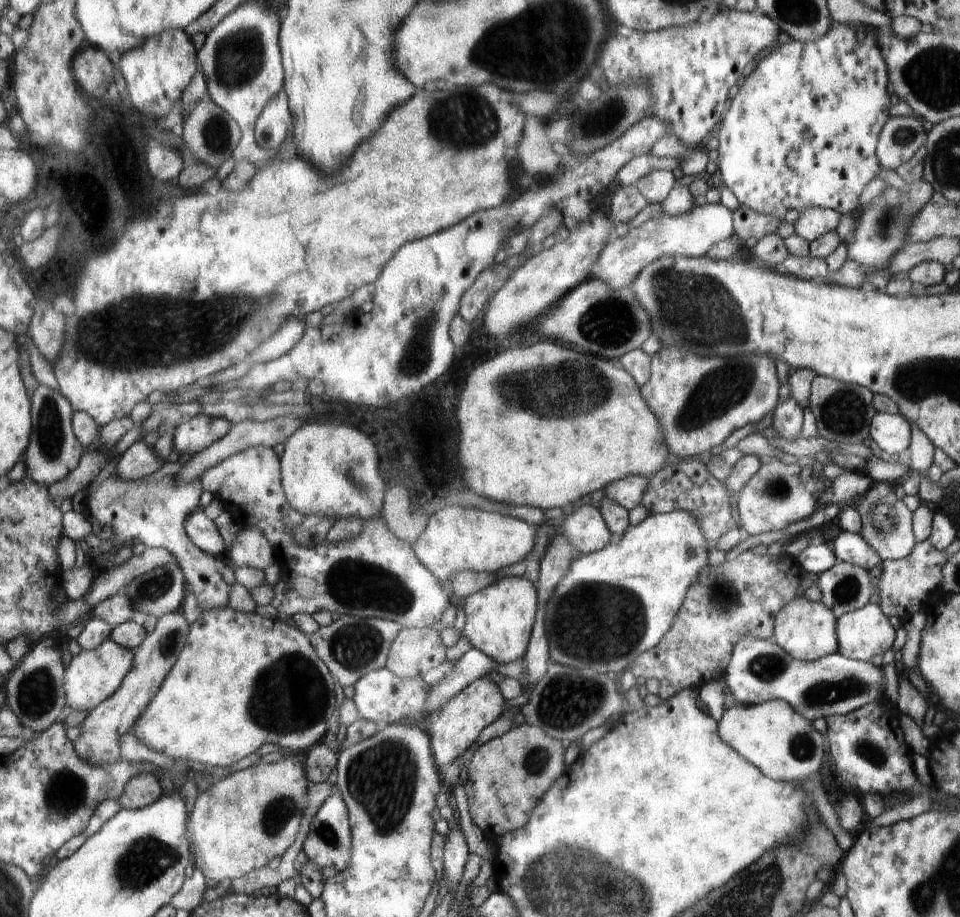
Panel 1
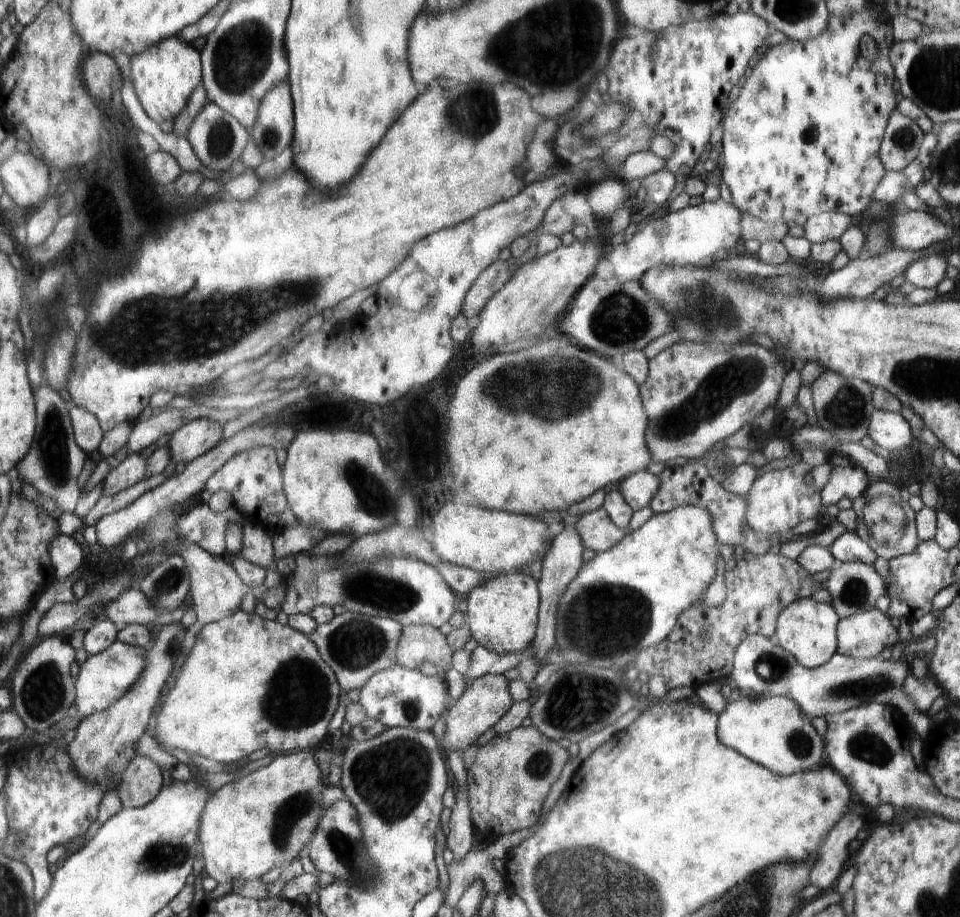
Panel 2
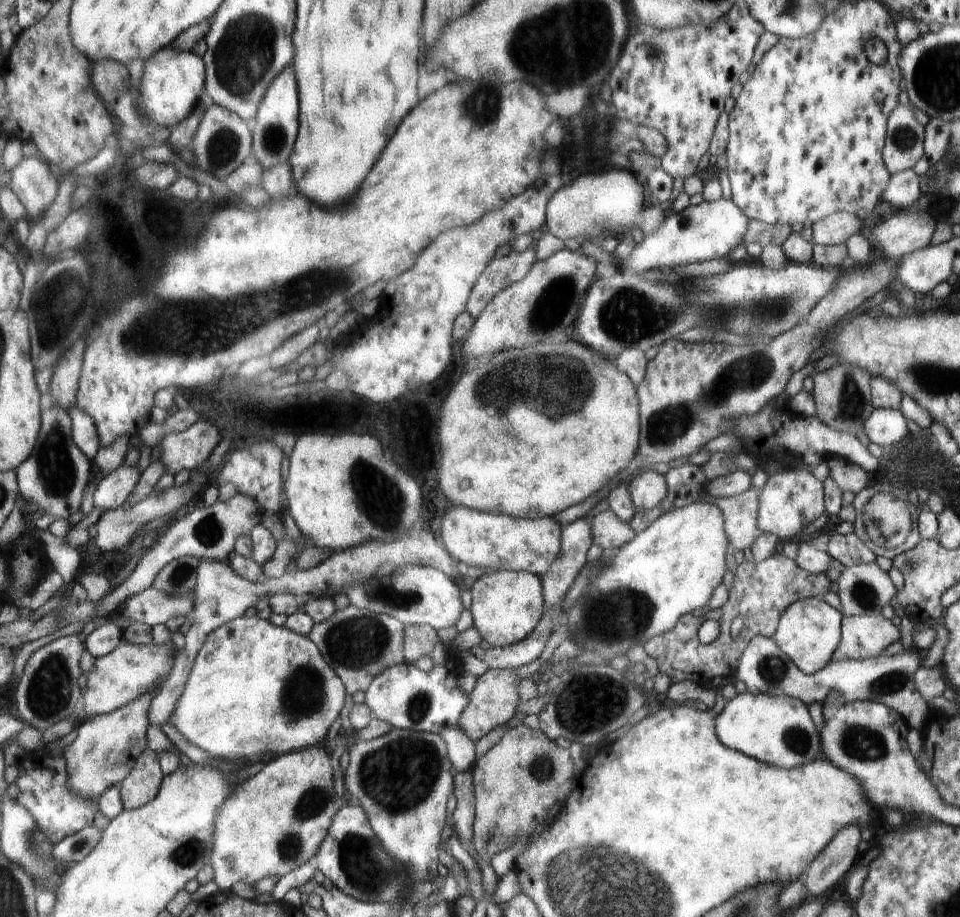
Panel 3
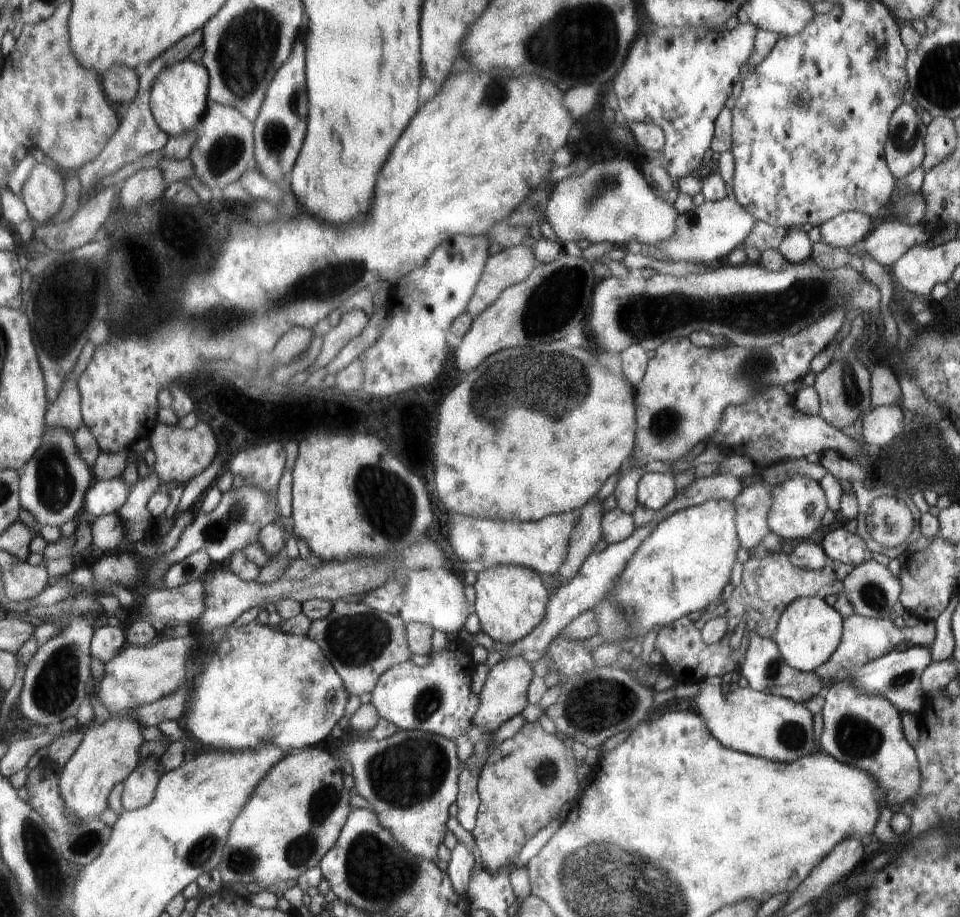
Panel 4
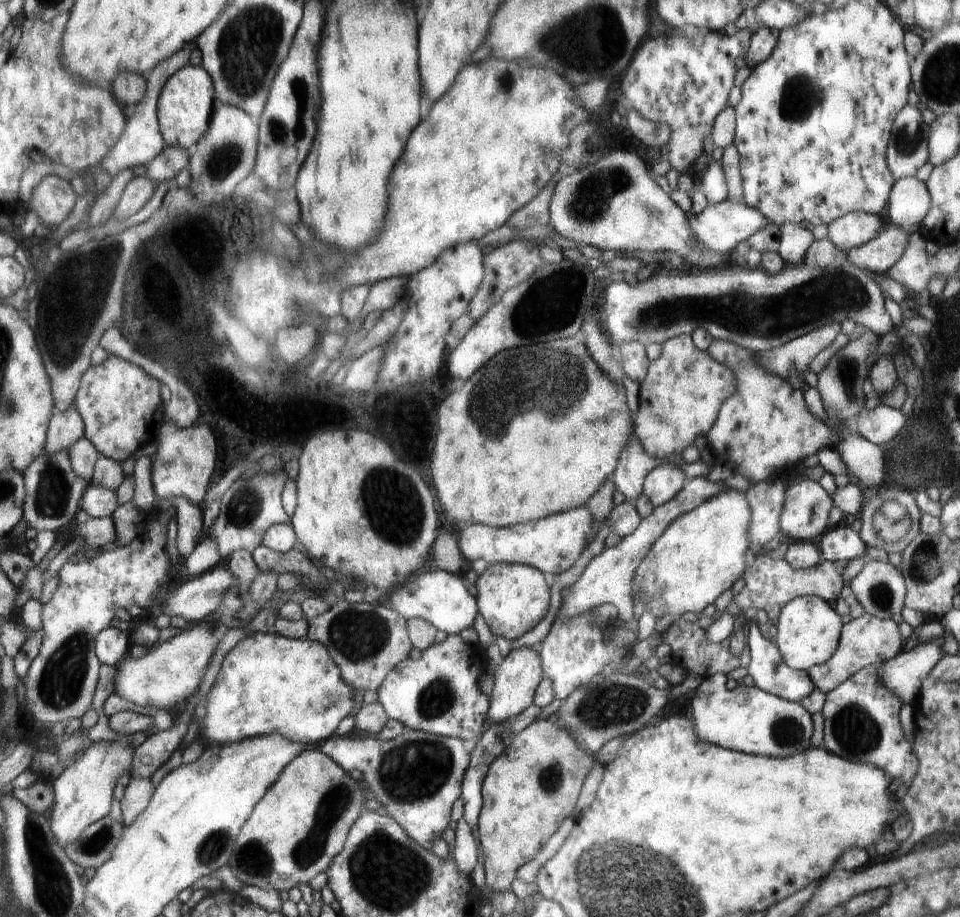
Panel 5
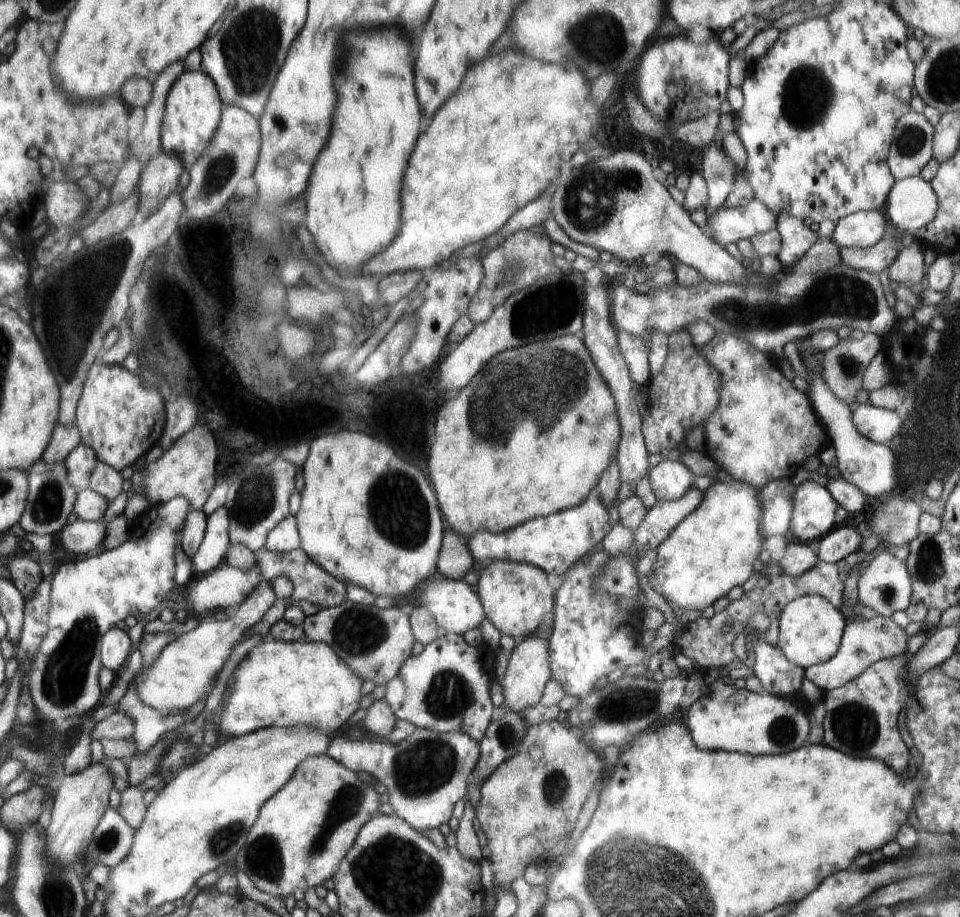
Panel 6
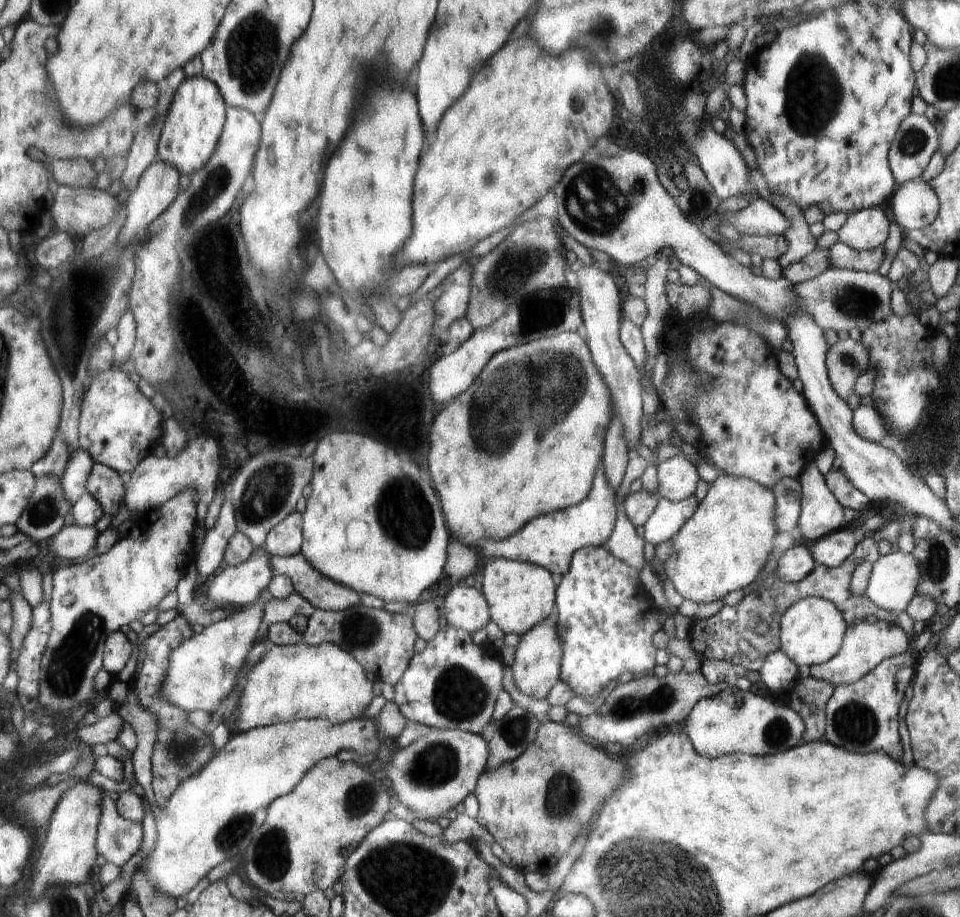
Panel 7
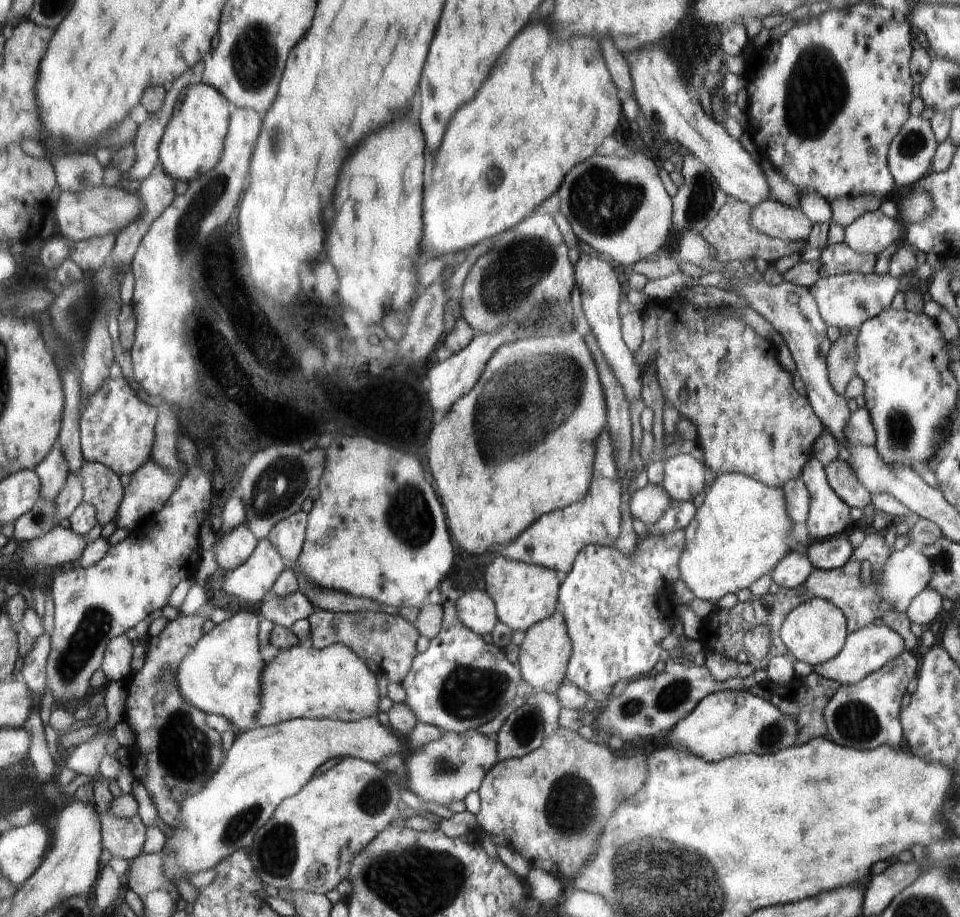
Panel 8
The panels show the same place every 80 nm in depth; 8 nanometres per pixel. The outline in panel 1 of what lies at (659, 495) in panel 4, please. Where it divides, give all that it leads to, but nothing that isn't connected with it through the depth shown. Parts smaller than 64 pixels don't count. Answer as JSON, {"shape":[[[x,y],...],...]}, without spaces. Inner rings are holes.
{"shape":[[[629,476],[606,486],[605,496],[621,504],[627,511],[631,511],[641,504],[646,489],[649,489],[649,478]]]}

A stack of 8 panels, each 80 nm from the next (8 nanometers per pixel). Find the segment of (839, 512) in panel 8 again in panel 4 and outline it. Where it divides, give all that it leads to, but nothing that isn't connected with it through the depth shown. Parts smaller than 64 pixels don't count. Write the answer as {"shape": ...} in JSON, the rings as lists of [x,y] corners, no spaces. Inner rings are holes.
{"shape":[[[796,476],[784,482],[783,485],[774,486],[771,489],[773,490],[773,505],[769,512],[771,531],[778,534],[782,541],[790,543],[810,540],[812,532],[816,532],[822,526],[822,516],[828,508],[821,484],[810,480],[810,477]]]}

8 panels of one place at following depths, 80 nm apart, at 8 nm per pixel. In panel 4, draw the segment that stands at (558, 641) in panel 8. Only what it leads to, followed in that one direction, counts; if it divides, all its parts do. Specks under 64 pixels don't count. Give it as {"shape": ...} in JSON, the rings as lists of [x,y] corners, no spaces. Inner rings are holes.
{"shape":[[[505,657],[491,668],[482,690],[482,706],[475,715],[475,725],[478,725],[478,733],[486,729],[487,734],[498,731],[500,726],[512,716],[518,716],[526,704],[528,704],[528,690],[535,672],[534,663],[522,657]]]}

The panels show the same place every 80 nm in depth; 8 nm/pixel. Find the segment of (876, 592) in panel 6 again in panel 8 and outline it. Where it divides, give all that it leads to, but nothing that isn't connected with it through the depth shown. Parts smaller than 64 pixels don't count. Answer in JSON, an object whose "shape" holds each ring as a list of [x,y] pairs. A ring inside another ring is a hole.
{"shape":[[[914,543],[894,550],[893,554],[883,566],[883,571],[876,576],[874,582],[879,586],[879,593],[891,604],[898,612],[907,612],[912,599],[920,594],[929,586],[930,579],[933,575],[933,566],[927,554],[920,545]]]}

